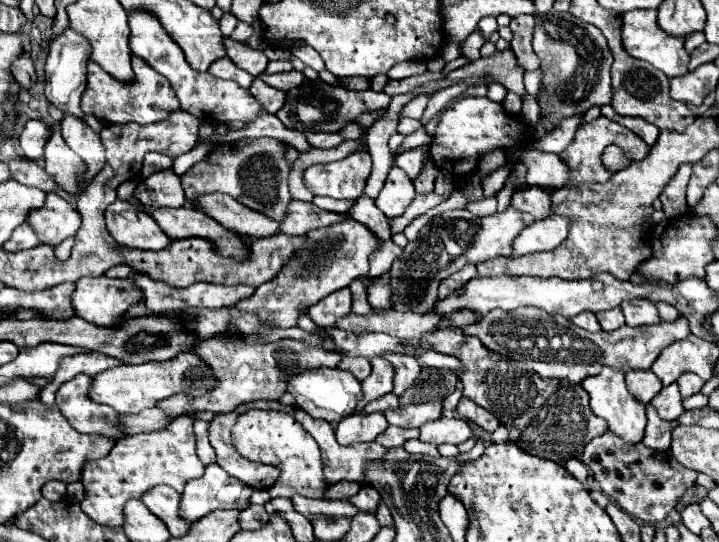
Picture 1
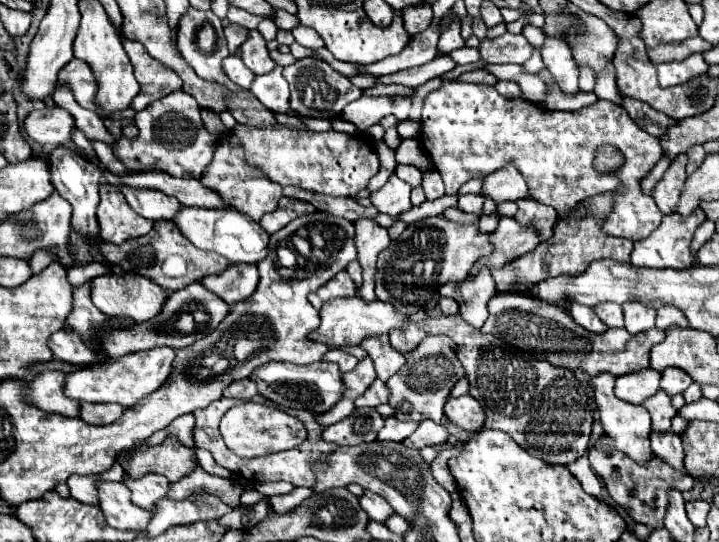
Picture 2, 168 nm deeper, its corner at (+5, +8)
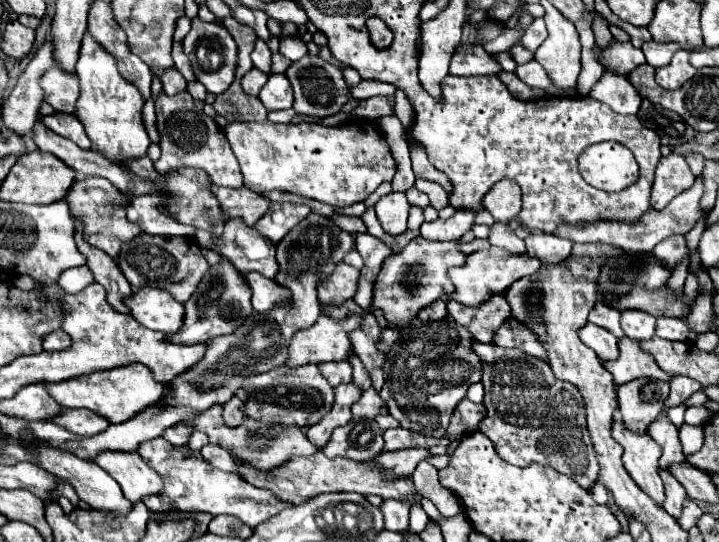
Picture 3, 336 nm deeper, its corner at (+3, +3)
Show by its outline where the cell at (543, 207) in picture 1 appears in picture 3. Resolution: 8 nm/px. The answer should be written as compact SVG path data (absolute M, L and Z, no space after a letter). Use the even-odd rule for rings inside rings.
M531 232L525 244L527 254L541 260L541 264L559 264L561 260L565 260L565 256L569 256L573 248L573 242L545 232Z

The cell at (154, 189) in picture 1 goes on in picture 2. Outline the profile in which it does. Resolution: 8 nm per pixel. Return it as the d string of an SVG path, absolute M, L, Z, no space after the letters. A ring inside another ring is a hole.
M121 187L127 203L143 217L151 221L159 219L173 219L175 211L179 209L179 201L171 199L169 195L163 195L161 191L151 189L137 189L137 187Z

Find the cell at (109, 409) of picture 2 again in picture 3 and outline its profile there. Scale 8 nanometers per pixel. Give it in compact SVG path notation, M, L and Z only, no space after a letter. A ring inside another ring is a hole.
M61 408L61 412L57 414L57 418L49 420L55 424L61 424L63 428L69 428L69 432L77 434L77 436L95 436L97 432L103 432L109 422L101 416L97 416L95 412L89 412L85 408Z

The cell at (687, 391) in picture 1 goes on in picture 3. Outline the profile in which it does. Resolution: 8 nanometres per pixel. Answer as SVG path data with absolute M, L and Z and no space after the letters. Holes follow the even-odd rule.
M673 376L671 378L671 392L665 400L665 406L679 406L683 404L693 392L697 392L701 388L701 384L697 384L697 380L691 380L687 376Z

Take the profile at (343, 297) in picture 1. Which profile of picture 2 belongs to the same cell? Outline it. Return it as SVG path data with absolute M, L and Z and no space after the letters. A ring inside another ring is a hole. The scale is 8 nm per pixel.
M341 271L339 275L335 275L335 279L331 279L329 283L325 283L323 287L319 287L319 291L311 293L309 295L309 303L315 307L315 309L321 309L325 301L329 299L337 299L337 297L353 297L357 291L355 291L355 285L351 281L351 277L347 275L347 271Z

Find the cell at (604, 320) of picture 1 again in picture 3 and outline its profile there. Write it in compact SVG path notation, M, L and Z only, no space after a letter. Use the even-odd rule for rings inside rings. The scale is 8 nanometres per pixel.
M597 302L589 314L589 322L595 324L595 326L601 326L605 330L609 330L613 336L617 338L623 338L625 332L621 330L621 324L619 324L619 314L615 308L609 308L605 302Z

